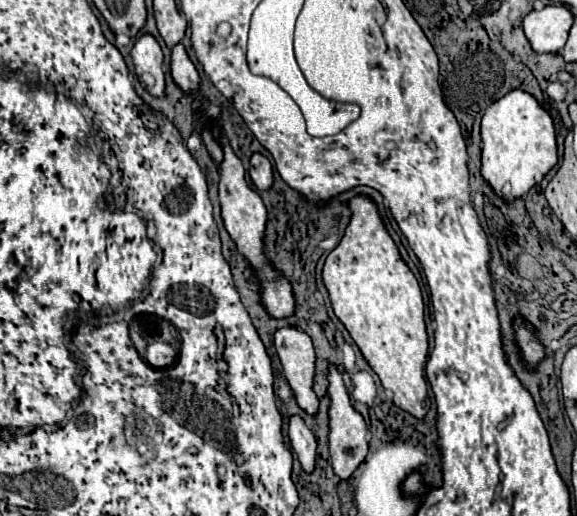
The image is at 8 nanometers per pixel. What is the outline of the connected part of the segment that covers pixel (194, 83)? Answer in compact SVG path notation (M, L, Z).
M177 44L171 50L171 76L175 80L175 84L185 92L185 94L197 94L199 92L199 72L195 68L195 64L189 60L183 44Z

